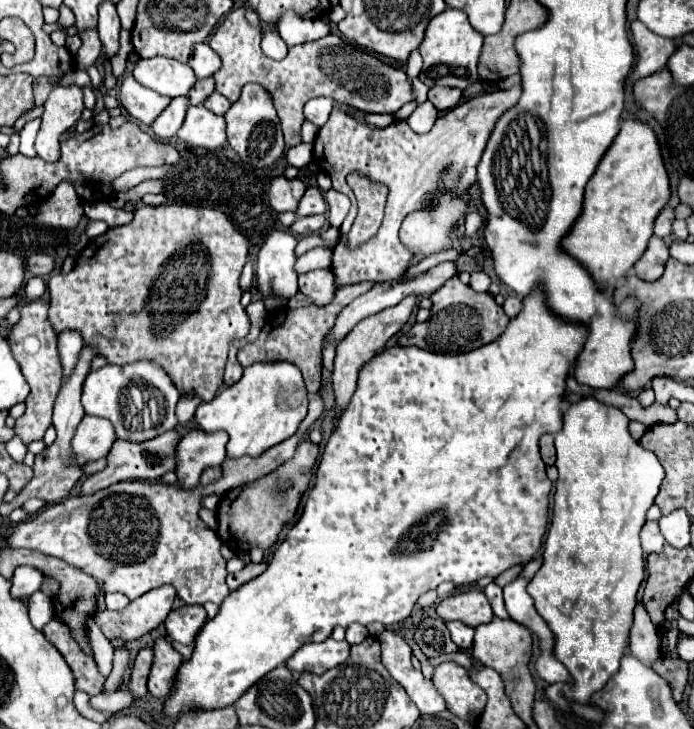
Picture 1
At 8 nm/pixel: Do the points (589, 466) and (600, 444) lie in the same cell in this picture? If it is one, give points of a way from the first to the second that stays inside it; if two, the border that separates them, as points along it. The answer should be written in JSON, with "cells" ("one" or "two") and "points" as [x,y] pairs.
{"cells":"one","points":[[589,453]]}

